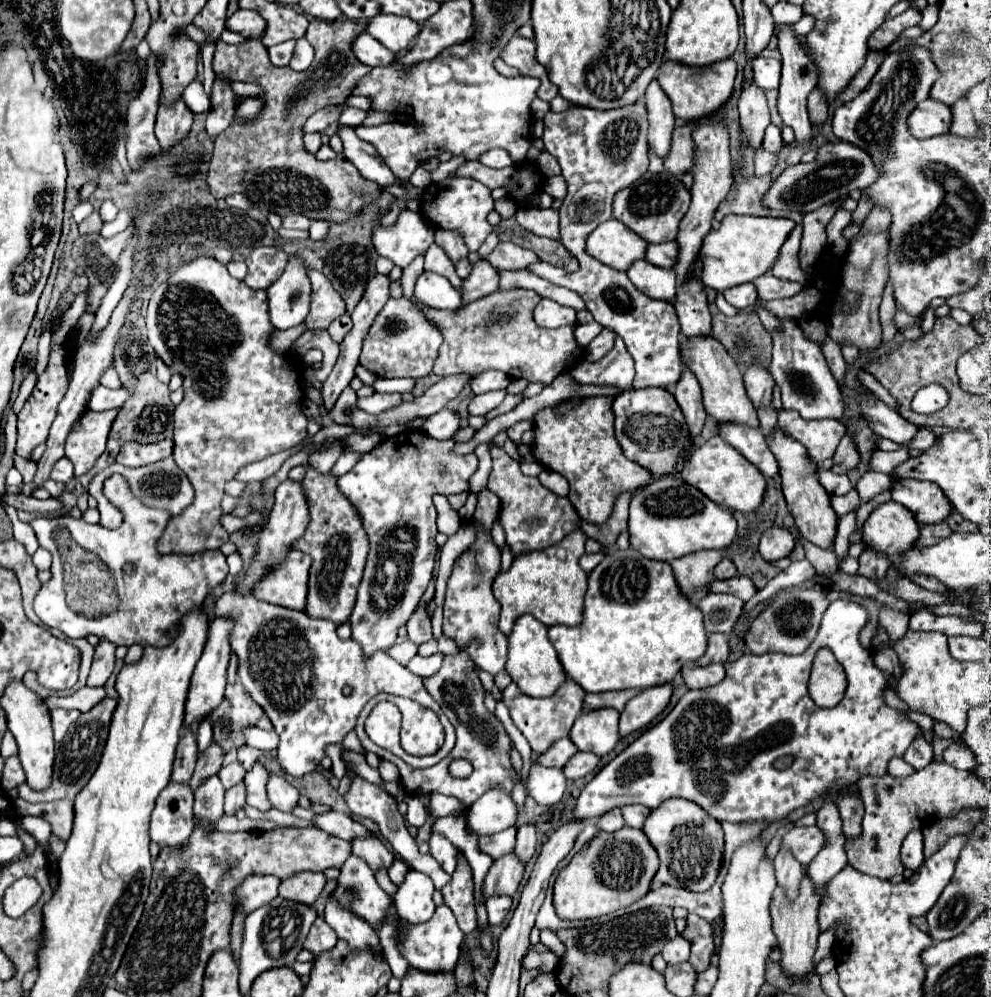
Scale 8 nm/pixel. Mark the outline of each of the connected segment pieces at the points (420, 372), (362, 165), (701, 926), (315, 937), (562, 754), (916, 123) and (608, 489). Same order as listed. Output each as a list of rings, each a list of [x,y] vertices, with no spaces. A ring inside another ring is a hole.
[[[407,297],[389,299],[387,305],[377,315],[375,323],[371,325],[369,335],[365,337],[359,364],[367,367],[377,377],[421,379],[431,373],[435,353],[441,343],[443,343],[441,333],[419,313],[417,307],[411,305],[411,301]]]
[[[341,125],[339,127],[339,137],[343,141],[345,159],[349,159],[365,179],[375,181],[383,187],[399,185],[401,179],[391,173],[391,169],[387,167],[383,157],[379,157],[377,149],[373,145],[369,145],[367,141],[361,141],[351,127]]]
[[[689,915],[687,917],[687,927],[683,931],[683,937],[689,941],[691,945],[691,957],[689,963],[697,969],[697,971],[705,971],[711,965],[711,955],[715,949],[713,943],[713,927],[709,921],[705,921],[699,915]]]
[[[319,917],[315,921],[315,925],[311,927],[307,941],[305,941],[305,949],[309,949],[315,957],[319,957],[319,953],[323,951],[331,951],[337,945],[337,937],[335,931]]]
[[[563,737],[563,739],[555,741],[555,743],[551,745],[551,749],[547,749],[547,753],[537,755],[535,761],[537,761],[539,765],[545,765],[545,767],[557,767],[557,769],[561,769],[575,751],[577,751],[577,749],[575,749],[573,741],[571,741],[569,737]]]
[[[925,99],[907,117],[909,133],[917,139],[943,135],[951,127],[951,109],[935,99]]]
[[[587,397],[567,413],[547,407],[533,415],[533,459],[569,481],[569,501],[575,505],[579,517],[593,525],[603,525],[611,517],[621,493],[633,491],[651,479],[651,471],[623,455],[613,433],[615,417],[611,405],[613,397]]]

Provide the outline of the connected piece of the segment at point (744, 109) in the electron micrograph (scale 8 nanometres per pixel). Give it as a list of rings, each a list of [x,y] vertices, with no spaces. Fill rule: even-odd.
[[[751,85],[741,91],[739,115],[749,147],[753,151],[759,151],[763,147],[763,135],[769,125],[769,109],[767,109],[767,99],[763,89]]]

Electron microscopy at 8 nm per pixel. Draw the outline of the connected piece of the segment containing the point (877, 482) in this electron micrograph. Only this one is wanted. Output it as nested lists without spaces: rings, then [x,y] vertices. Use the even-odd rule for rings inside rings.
[[[869,471],[865,473],[859,481],[857,481],[857,487],[859,491],[859,497],[861,497],[861,503],[865,501],[871,501],[877,493],[885,491],[885,489],[891,489],[891,477],[885,475],[885,473],[875,473],[875,471]]]

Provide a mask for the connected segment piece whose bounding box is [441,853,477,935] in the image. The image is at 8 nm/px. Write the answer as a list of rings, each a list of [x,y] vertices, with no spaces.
[[[463,853],[457,855],[457,869],[451,877],[451,881],[441,889],[445,905],[455,913],[459,929],[469,935],[477,929],[477,913],[475,913],[475,883],[473,883],[473,871],[463,857]]]

